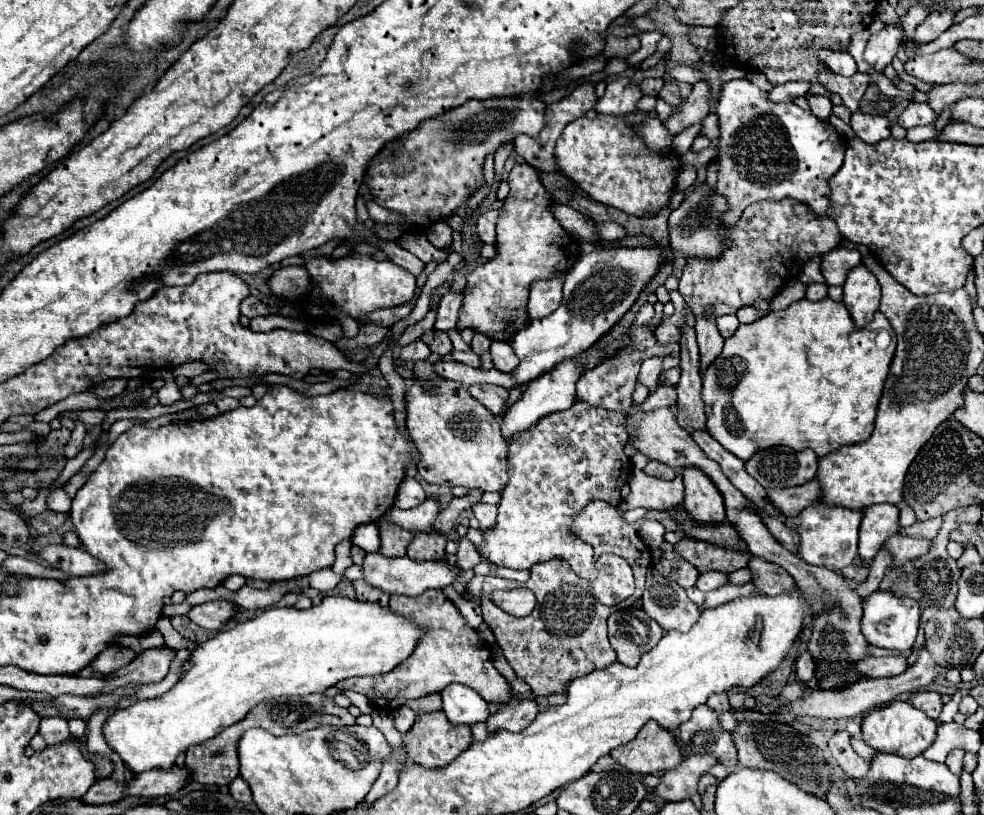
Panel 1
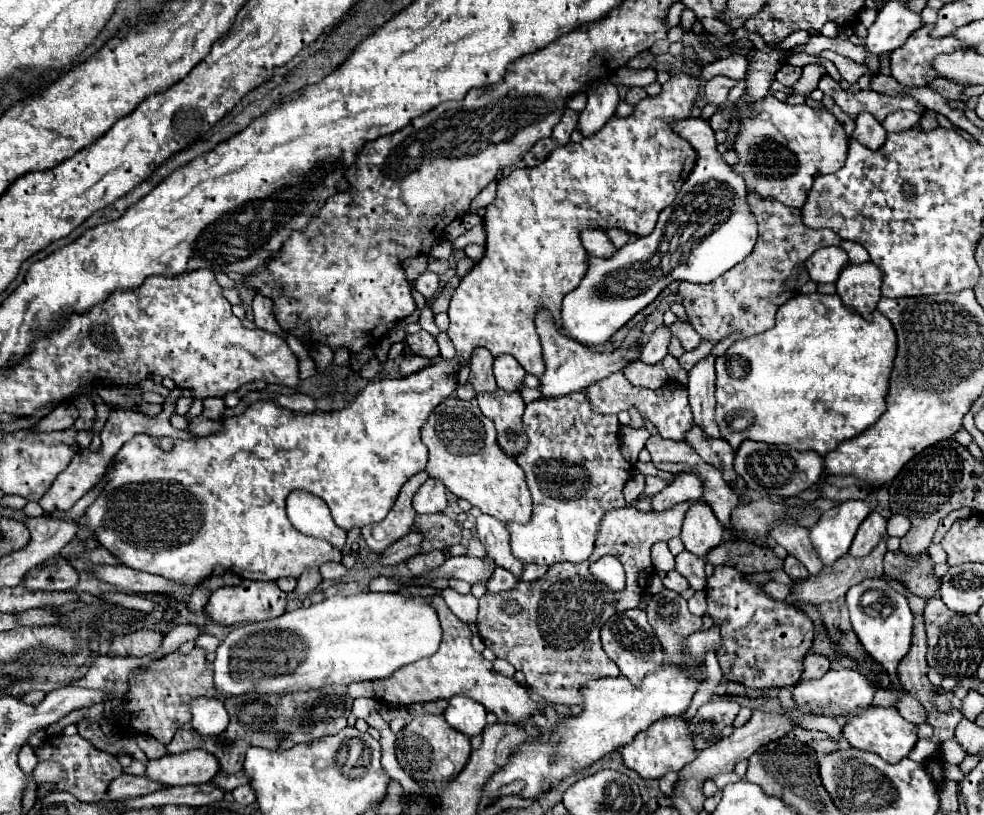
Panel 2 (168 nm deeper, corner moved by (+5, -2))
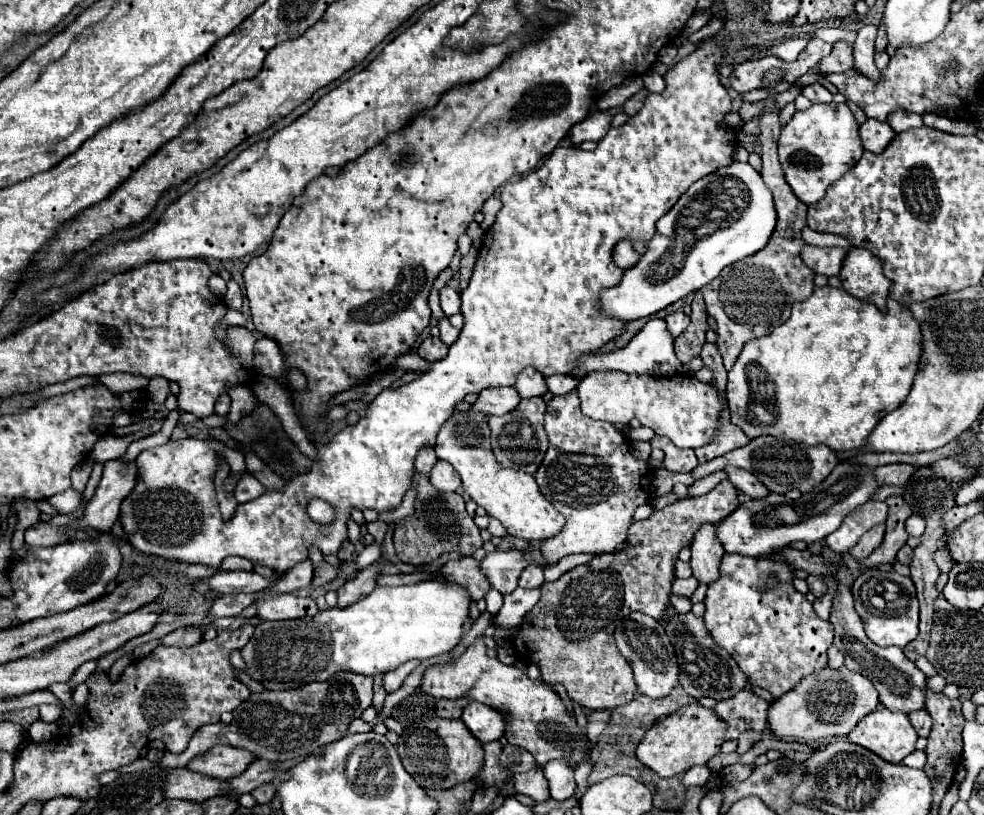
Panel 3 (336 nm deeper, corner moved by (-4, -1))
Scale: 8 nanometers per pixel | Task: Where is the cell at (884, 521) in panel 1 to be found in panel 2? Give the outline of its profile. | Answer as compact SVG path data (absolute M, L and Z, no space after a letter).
M876 510L870 512L870 516L860 524L848 552L858 558L868 556L876 548L876 544L880 544L882 538L886 536L886 522L888 520L884 516L880 516Z

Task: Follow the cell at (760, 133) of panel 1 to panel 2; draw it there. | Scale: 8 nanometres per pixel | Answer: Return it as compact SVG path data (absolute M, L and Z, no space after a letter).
M772 94L758 102L740 98L734 110L740 124L732 142L738 164L732 168L744 178L748 192L756 192L762 198L774 198L792 208L802 208L814 178L836 172L846 160L848 136L828 110L814 110L806 104L790 106Z

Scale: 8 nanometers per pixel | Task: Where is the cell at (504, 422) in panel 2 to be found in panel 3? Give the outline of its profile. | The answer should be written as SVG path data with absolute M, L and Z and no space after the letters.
M531 397L531 399L521 399L519 407L509 411L507 415L487 419L491 429L491 449L499 465L535 475L549 447L549 439L543 429L543 415L545 415L545 401L541 397Z

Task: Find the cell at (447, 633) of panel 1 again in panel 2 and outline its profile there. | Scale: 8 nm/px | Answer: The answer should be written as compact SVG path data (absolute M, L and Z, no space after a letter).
M432 596L430 604L434 606L440 624L442 624L442 642L436 654L416 660L408 666L396 670L390 678L372 680L374 698L386 706L408 706L416 702L432 702L440 698L452 698L454 694L464 694L476 702L480 702L486 710L498 716L498 722L526 724L526 720L542 710L542 704L532 702L528 690L520 686L514 678L506 678L492 668L492 662L486 660L480 652L476 652L470 644L472 632L468 624L456 618L446 606L442 596Z

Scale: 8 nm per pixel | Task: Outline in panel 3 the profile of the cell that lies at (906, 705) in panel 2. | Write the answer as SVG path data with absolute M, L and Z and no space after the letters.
M915 711L915 713L911 713L909 721L915 727L919 737L927 737L929 735L929 731L931 731L931 717L929 717L927 711Z

